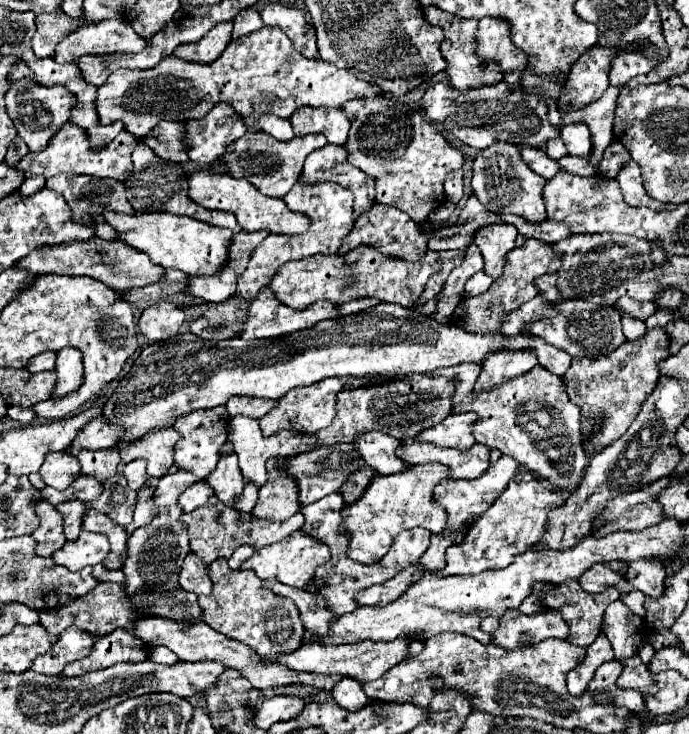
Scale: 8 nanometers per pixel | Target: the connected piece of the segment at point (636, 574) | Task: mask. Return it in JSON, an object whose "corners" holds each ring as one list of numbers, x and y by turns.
{"corners":[[655,559,633,561,629,565,627,581,635,589,639,589,641,593,659,597,663,593,663,581,665,581,665,575,667,575,665,569,667,569,665,561,655,561]]}

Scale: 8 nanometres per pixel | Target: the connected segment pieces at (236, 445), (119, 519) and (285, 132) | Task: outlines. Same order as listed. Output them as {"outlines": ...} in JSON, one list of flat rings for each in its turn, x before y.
{"outlines":[[[231,417,229,421,229,441,233,443,233,449,239,457,239,469,243,471,243,475,253,481,257,487,261,487,267,481,267,473,265,473,265,461,269,457,281,457,281,455,293,455,295,451,303,453,305,449,311,451,311,447,315,445,315,437,307,437,307,435,299,435,293,431,279,431,271,437,263,437,257,419,249,419,249,417]],[[115,473,109,481,103,483,103,493,89,503,99,513,109,515,119,525,129,525,133,519,133,509,137,503,137,491,129,489,125,477]],[[269,115,269,117,261,117,261,125,257,125,257,127,259,127,259,131,269,133,271,137,277,137,281,141,289,141,289,139,295,137,289,119,281,119,281,117]]]}

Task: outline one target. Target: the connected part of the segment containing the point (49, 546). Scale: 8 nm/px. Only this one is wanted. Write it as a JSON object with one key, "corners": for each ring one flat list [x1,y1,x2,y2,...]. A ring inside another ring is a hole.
{"corners":[[41,501,35,507,35,513,41,519,39,527,33,531,33,537,37,541,37,549,35,551,37,551,39,557,51,557,67,541,65,535,63,535,63,517,47,501]]}

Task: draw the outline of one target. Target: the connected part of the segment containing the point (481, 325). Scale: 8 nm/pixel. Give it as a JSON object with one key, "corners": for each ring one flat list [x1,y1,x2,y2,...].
{"corners":[[539,243,539,245,523,245,515,247,505,255,505,267,503,275,495,279,483,295,477,297,465,297,455,313,453,313,453,323,469,333,493,333,499,325,505,313,521,307,525,301,533,299,537,295,537,285,535,279,545,275,545,273,557,273,561,267,561,255,553,253,551,243]]}

